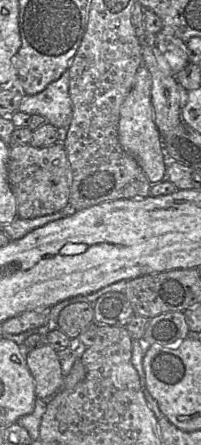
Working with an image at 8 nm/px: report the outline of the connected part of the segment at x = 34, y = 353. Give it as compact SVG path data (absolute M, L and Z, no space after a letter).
M47 342L29 349L26 362L35 380L36 396L48 400L59 391L64 375L56 350Z

